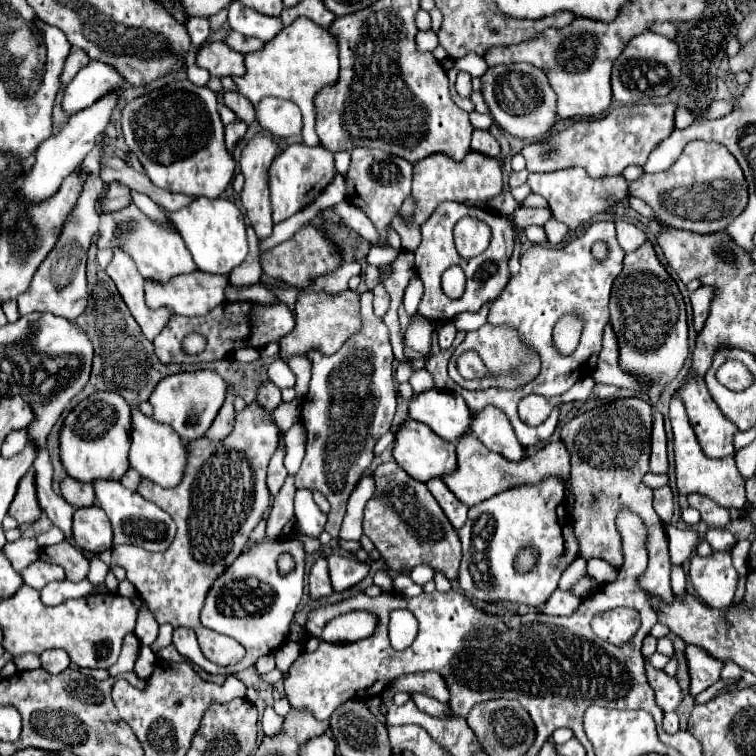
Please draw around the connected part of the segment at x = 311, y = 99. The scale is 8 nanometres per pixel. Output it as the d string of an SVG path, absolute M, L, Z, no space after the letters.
M301 16L291 26L283 28L271 42L267 42L263 50L247 54L245 66L247 74L233 78L239 92L253 104L259 104L267 96L295 102L303 114L303 144L319 144L315 134L315 96L321 88L333 86L339 78L339 52L335 34Z

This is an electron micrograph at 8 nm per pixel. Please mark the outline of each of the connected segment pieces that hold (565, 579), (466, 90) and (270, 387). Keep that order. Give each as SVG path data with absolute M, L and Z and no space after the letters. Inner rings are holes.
M579 558L579 560L575 560L565 572L563 572L563 576L561 576L561 582L559 582L559 588L561 590L571 590L571 586L575 586L581 578L585 578L585 576L589 576L587 574L587 560L585 558Z
M459 72L456 78L455 88L463 98L470 98L473 90L471 76L466 72Z
M267 384L267 386L259 388L257 402L263 404L267 410L275 410L275 406L279 406L279 402L281 402L281 390L275 384Z

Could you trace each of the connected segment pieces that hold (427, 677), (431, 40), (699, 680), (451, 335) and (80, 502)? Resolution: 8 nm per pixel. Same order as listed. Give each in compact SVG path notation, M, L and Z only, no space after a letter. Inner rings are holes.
M415 672L415 674L409 674L409 676L403 676L403 678L397 678L389 688L387 692L393 696L395 692L421 692L425 696L431 696L431 698L437 698L441 702L447 702L449 700L449 688L447 688L447 682L435 674L435 672Z
M417 32L415 42L417 42L417 48L419 48L419 50L431 52L431 50L435 50L435 46L437 46L437 36L435 36L435 32Z
M687 646L687 660L689 660L693 696L701 694L705 688L709 688L721 678L723 664L717 658L707 656L707 652L699 650L699 646Z
M445 322L445 324L441 324L441 326L437 328L437 334L439 334L439 346L441 346L443 350L447 350L447 348L451 348L451 344L453 344L453 340L455 340L457 328L455 328L453 322Z
M69 476L61 482L61 494L75 508L89 508L91 504L95 504L93 484L89 484L89 482L75 482Z

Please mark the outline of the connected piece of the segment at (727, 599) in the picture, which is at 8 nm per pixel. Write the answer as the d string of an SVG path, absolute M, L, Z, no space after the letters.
M713 552L711 556L695 554L691 558L689 576L695 594L703 604L717 610L723 610L731 604L737 588L737 572L731 564L731 554L727 552Z

